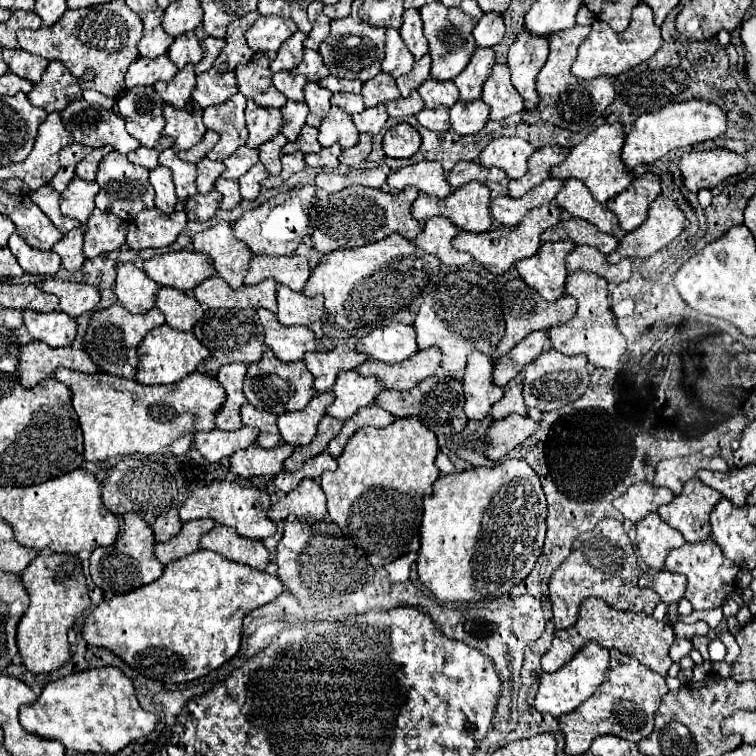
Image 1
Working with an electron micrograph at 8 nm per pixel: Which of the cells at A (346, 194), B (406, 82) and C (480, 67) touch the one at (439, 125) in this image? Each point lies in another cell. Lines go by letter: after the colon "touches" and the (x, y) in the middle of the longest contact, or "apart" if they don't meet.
A: apart
B: apart
C: apart

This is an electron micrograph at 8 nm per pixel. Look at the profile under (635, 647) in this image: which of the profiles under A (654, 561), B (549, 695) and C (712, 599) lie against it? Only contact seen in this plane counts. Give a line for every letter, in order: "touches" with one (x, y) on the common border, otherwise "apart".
A: apart
B: touches (577, 652)
C: apart

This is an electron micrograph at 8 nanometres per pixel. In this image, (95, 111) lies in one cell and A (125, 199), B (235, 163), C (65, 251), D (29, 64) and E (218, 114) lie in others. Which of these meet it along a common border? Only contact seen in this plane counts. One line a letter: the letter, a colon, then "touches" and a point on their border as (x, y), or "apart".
A: touches (119, 152)
B: apart
C: apart
D: apart
E: apart

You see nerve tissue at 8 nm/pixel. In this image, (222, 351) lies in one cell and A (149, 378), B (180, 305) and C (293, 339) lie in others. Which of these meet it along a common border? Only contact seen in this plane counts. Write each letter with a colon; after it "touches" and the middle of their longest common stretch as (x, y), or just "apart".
A: touches (201, 344)
B: touches (198, 320)
C: touches (262, 328)

